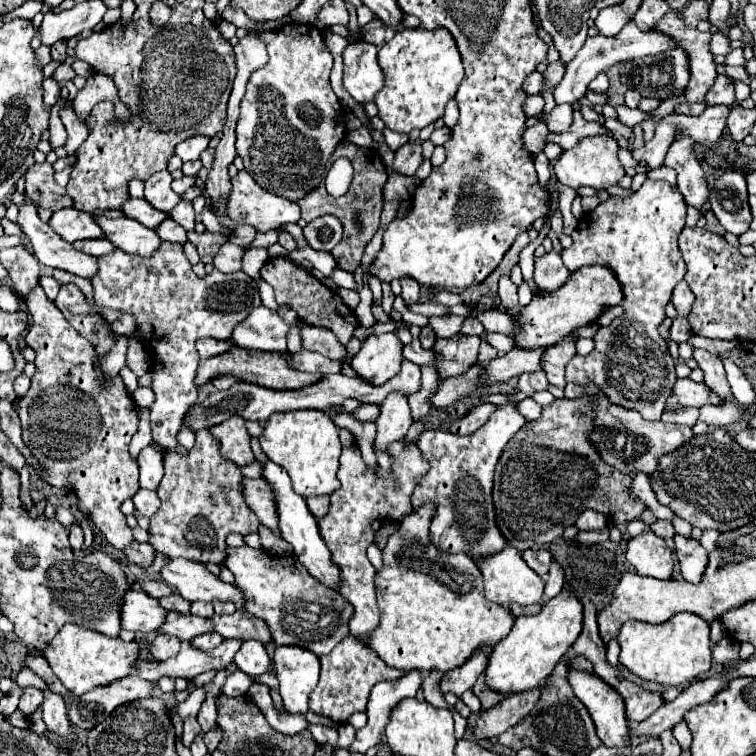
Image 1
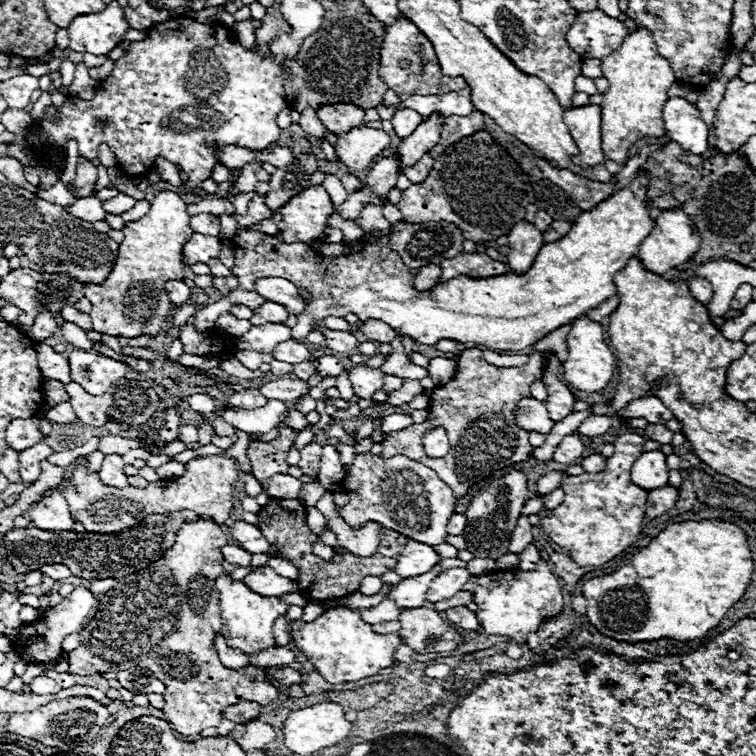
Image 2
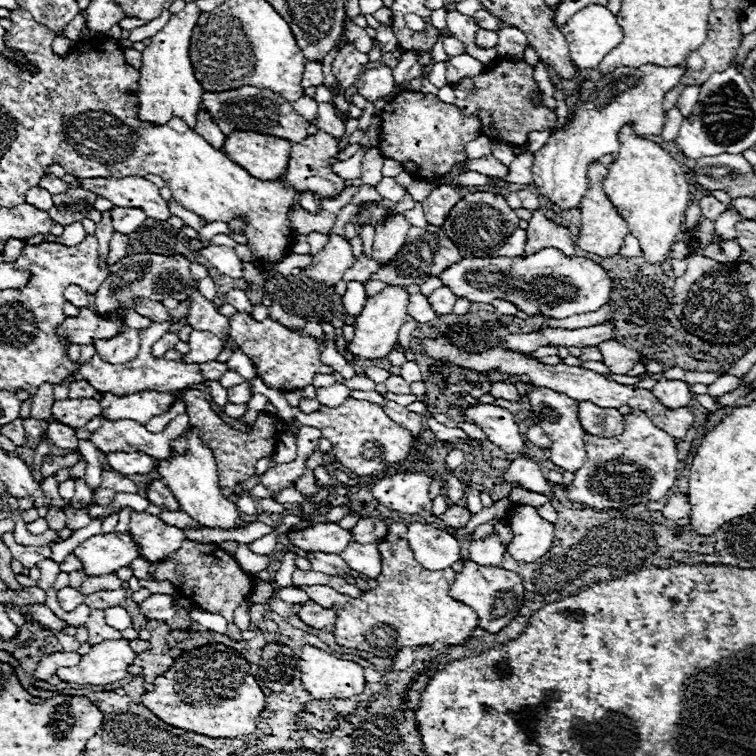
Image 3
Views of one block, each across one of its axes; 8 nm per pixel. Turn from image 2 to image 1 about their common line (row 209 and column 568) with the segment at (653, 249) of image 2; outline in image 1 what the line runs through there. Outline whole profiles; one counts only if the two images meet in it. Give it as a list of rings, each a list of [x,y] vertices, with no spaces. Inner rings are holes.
[[[570,670],[568,672],[568,682],[574,688],[574,694],[582,700],[582,704],[588,708],[594,724],[596,724],[596,732],[598,738],[610,746],[610,748],[624,748],[630,746],[630,732],[628,732],[628,718],[626,718],[626,708],[622,702],[622,696],[606,682],[602,682],[602,678],[594,676],[594,674],[584,674],[578,670]]]

